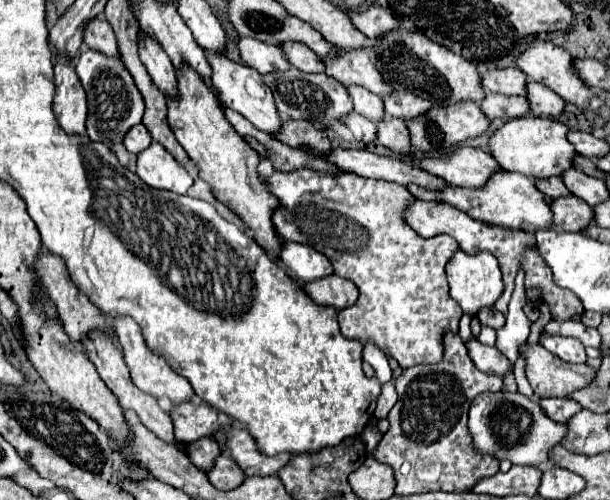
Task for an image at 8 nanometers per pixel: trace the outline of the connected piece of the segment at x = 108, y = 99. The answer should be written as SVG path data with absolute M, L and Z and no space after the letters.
M87 50L85 54L81 54L75 70L87 92L87 104L89 104L87 134L89 134L89 138L101 140L107 146L111 146L113 142L121 142L125 132L133 124L139 124L143 118L143 112L145 112L143 96L137 90L131 74L119 60L113 60L95 50Z

